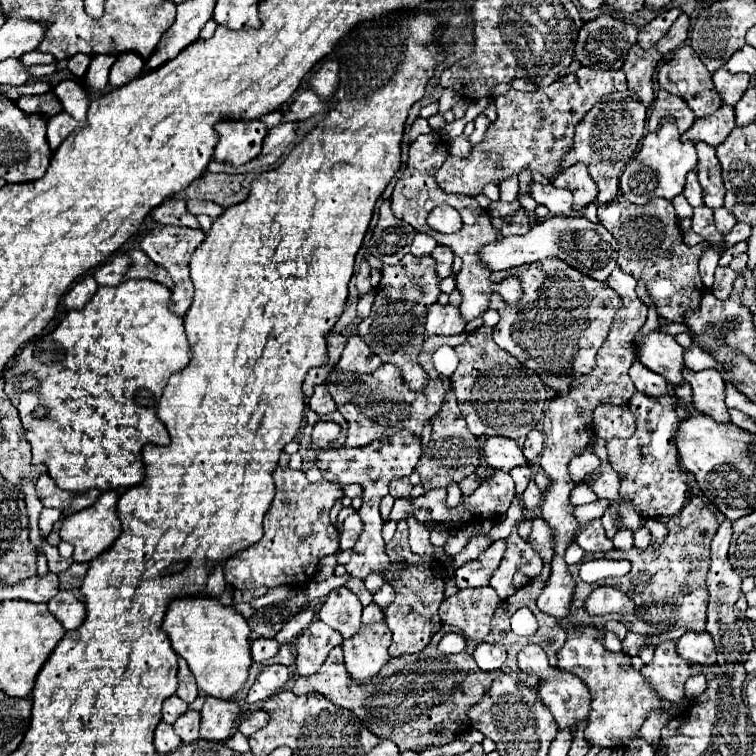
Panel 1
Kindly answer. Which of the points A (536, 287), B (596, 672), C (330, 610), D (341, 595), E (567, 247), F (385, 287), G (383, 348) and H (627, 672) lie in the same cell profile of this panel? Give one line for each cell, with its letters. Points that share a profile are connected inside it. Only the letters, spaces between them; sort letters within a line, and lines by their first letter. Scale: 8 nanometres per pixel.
A
B H
C D
E
F G

